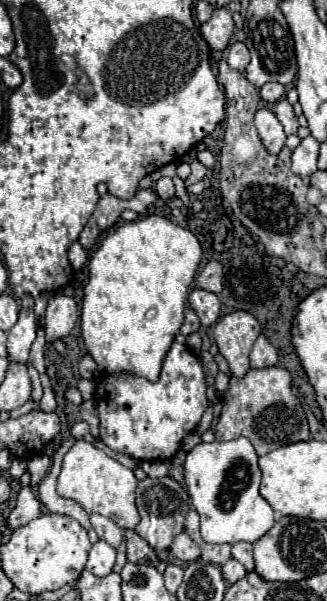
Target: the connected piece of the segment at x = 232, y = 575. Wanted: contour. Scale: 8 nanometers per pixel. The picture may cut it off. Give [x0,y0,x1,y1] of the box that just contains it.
[221,560,247,584]

